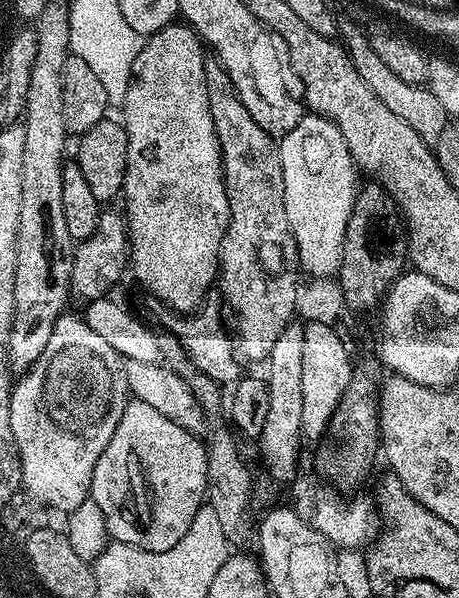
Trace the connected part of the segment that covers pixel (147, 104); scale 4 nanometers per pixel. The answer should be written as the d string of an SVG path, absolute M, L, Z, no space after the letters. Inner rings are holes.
M176 21L170 23L165 29L161 29L157 33L146 36L141 53L137 53L137 61L133 61L133 73L131 74L131 80L129 81L129 89L125 93L125 101L121 108L121 122L123 128L127 130L127 168L125 169L125 181L123 182L123 189L121 192L121 203L127 206L125 208L125 218L127 230L129 232L129 271L130 274L135 274L135 279L148 291L151 295L156 295L161 302L175 313L191 313L199 307L202 303L204 296L207 295L209 288L216 282L219 274L219 243L223 239L223 234L227 231L227 222L231 220L231 210L229 209L229 201L227 200L227 190L225 189L225 181L223 180L223 158L221 157L221 145L219 144L219 138L217 137L217 129L213 125L213 113L209 113L209 93L207 92L207 82L205 81L205 65L208 61L208 56L205 52L205 44L201 36L194 31L190 25L183 21Z

